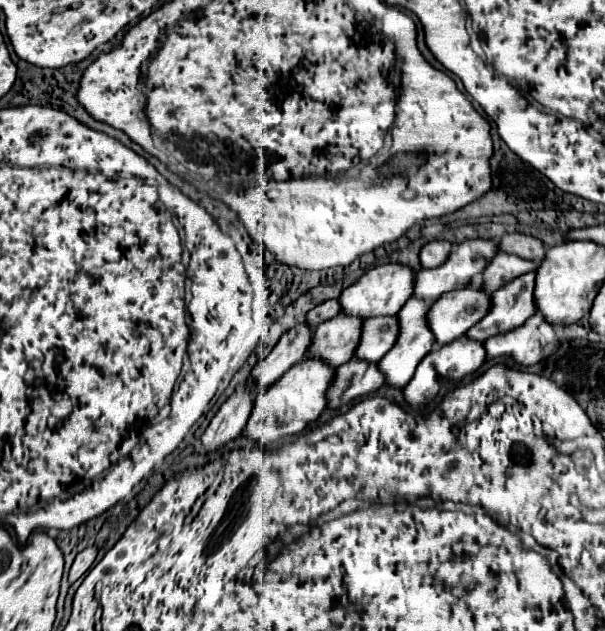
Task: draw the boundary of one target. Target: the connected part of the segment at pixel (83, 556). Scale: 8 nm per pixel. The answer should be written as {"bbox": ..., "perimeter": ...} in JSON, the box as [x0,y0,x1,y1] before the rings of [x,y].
{"bbox":[68,546,98,582],"perimeter":[[[90,546],[90,548],[84,548],[82,552],[78,552],[76,558],[74,558],[74,562],[72,562],[72,568],[70,568],[70,572],[68,572],[68,580],[74,582],[74,580],[78,580],[82,574],[86,574],[86,572],[90,570],[90,566],[94,564],[96,554],[98,554],[96,546]]]}

